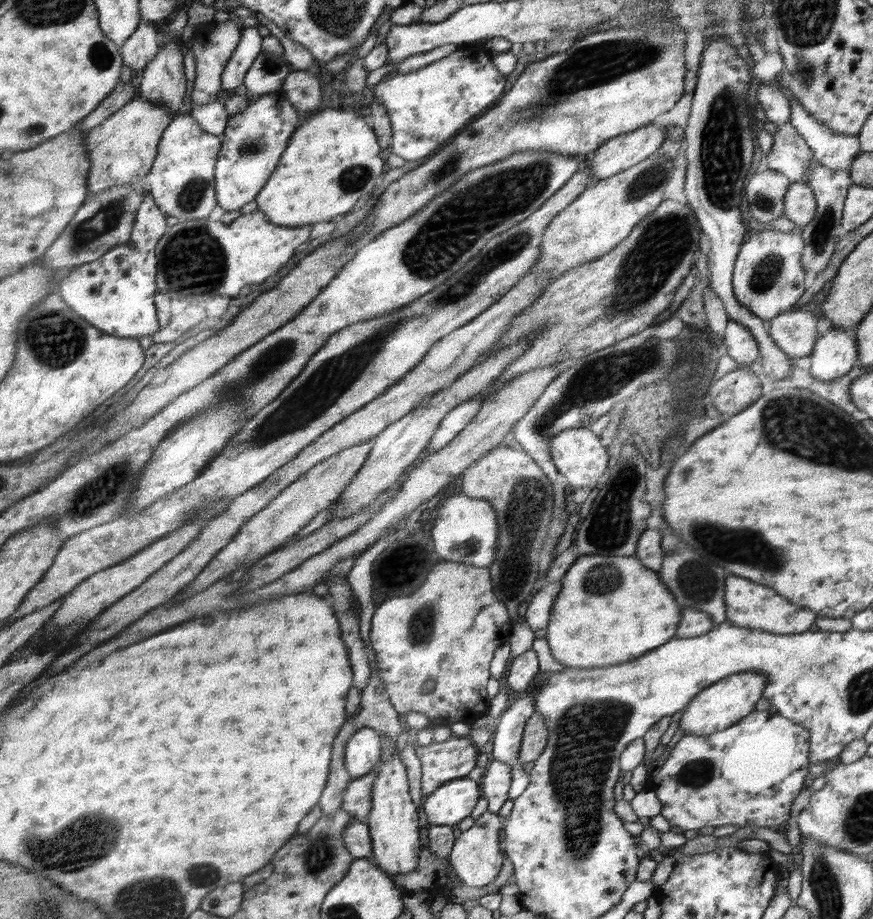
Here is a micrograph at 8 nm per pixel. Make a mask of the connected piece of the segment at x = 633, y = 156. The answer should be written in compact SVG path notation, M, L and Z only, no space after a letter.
M662 125L641 126L631 133L611 138L590 154L592 184L630 169L638 165L640 160L654 155L662 146L664 138L666 130Z

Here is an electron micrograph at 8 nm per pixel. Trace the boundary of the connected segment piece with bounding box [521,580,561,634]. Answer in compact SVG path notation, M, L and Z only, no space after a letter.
M561 580L552 584L543 584L540 592L530 600L522 622L538 634L542 634L548 626L551 606L561 589Z

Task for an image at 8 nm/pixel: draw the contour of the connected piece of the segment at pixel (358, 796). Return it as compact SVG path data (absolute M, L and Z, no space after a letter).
M378 769L358 778L352 778L343 794L341 809L352 817L368 816L372 808L372 789Z

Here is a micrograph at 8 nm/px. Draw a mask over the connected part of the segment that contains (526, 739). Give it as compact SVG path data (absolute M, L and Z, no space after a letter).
M535 712L525 725L517 760L522 764L535 761L546 748L548 740L547 722Z

